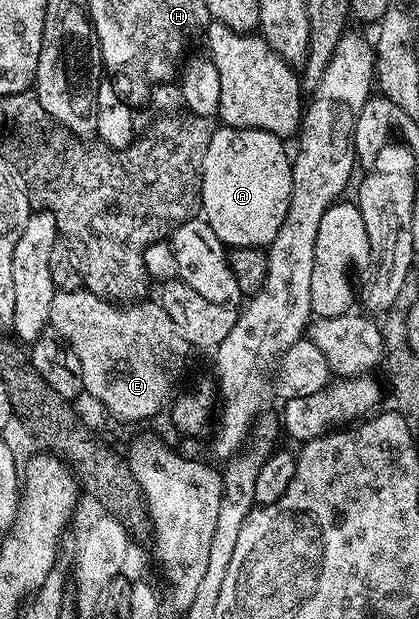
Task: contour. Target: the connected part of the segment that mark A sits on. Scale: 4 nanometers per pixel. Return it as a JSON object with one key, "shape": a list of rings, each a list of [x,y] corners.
{"shape":[[[256,127],[216,128],[206,147],[200,172],[200,206],[203,217],[217,234],[218,239],[227,247],[258,247],[270,246],[277,235],[281,222],[288,212],[292,195],[292,160],[286,153],[284,140],[267,130]]]}

